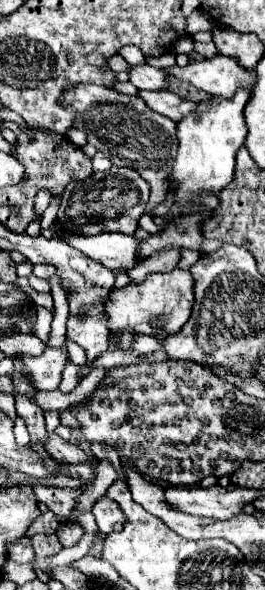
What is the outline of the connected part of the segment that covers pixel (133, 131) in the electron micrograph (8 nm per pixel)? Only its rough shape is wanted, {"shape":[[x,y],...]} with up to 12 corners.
{"shape":[[70,86],[74,110],[116,166],[150,184],[146,214],[166,198],[176,124],[140,96]]}

